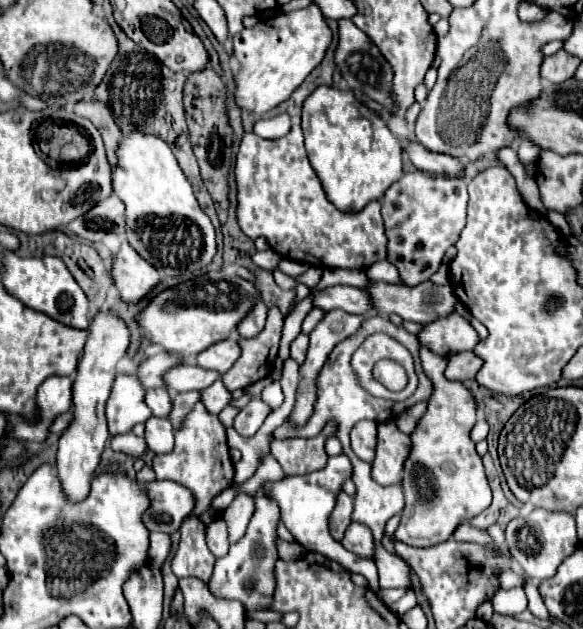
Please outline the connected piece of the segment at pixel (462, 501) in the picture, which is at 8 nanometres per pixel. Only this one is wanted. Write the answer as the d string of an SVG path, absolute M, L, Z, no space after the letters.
M420 348L424 374L432 380L432 394L426 400L428 408L410 434L412 448L404 462L402 490L404 510L394 538L418 548L442 544L452 538L454 530L464 522L484 512L492 502L482 458L474 450L470 430L476 422L476 402L462 382L444 378L448 358L442 358L426 348Z

